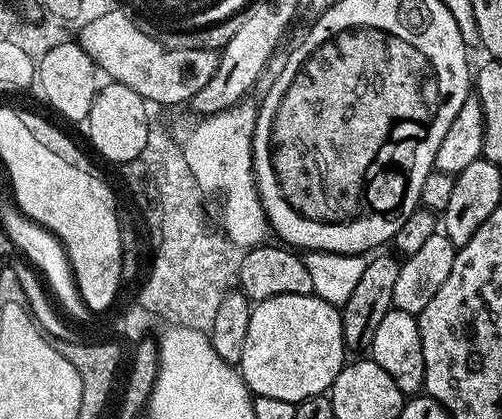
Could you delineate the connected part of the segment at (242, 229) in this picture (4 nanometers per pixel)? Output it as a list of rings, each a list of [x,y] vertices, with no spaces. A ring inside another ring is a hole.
[[[242,100],[217,114],[207,114],[183,141],[187,165],[202,195],[214,194],[221,201],[221,226],[224,237],[244,248],[262,245],[271,227],[257,195],[253,178],[253,133],[257,123],[256,101]]]

